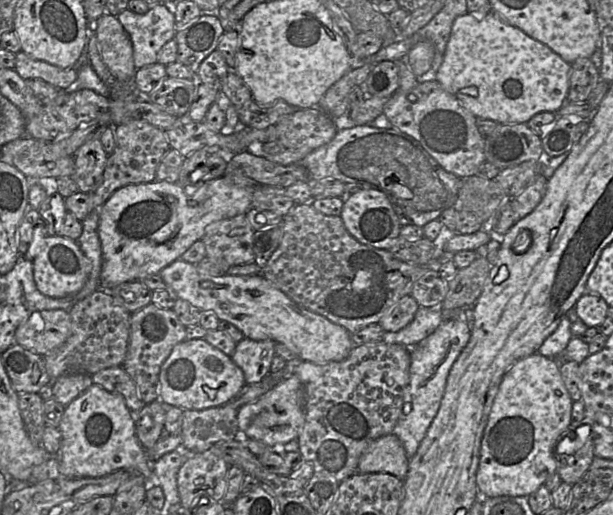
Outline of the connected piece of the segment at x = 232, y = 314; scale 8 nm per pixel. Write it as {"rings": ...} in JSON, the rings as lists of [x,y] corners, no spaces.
{"rings":[[[179,259],[163,268],[158,275],[177,298],[233,324],[245,338],[272,340],[285,345],[302,361],[315,364],[342,361],[353,349],[351,335],[343,326],[297,304],[260,274],[211,276],[200,272],[196,265]]]}

